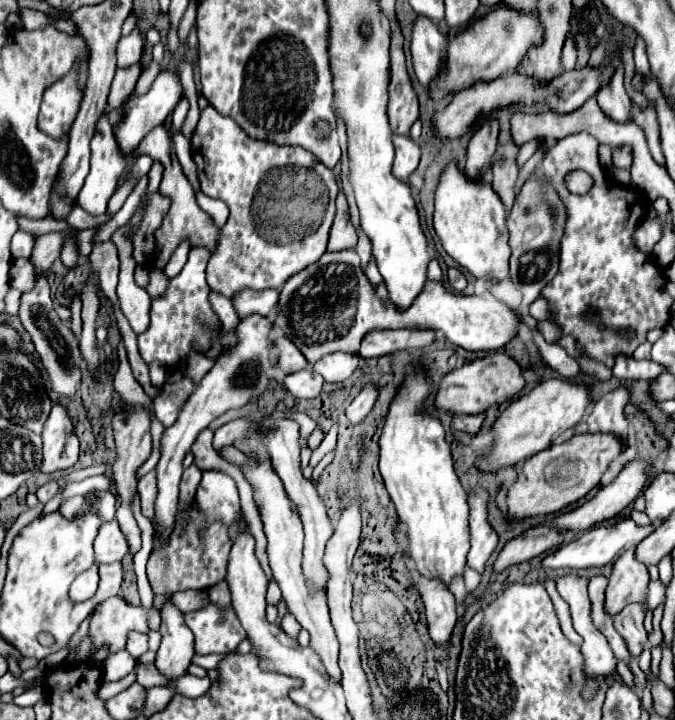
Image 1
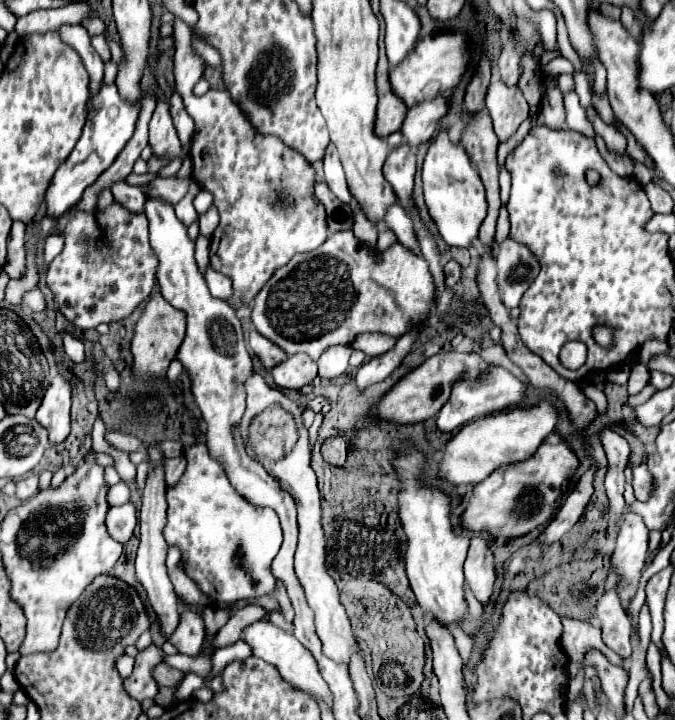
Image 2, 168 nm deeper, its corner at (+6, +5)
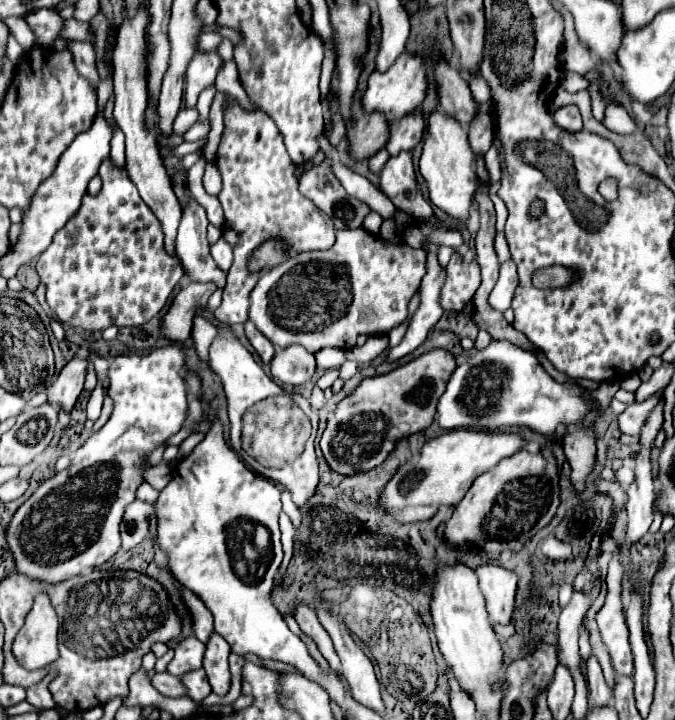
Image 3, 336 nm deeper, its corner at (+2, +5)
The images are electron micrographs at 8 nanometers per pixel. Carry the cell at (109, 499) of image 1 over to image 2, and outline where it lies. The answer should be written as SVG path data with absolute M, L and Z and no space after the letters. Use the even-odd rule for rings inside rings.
M120 482L120 484L112 486L112 488L108 490L106 500L108 500L108 504L110 504L110 506L126 504L126 502L130 500L130 488L128 488L128 484L126 484L126 482Z

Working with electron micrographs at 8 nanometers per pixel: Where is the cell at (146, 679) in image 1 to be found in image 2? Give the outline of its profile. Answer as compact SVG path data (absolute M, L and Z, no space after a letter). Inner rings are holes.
M158 664L154 670L152 670L152 676L154 680L158 682L158 686L176 686L184 674L172 666L166 666L166 664Z

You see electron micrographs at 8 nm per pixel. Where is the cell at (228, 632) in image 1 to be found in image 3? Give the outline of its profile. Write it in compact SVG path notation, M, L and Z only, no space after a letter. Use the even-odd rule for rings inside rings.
M190 636L190 638L178 642L178 646L174 648L174 658L166 670L172 676L182 676L186 672L202 668L204 650L206 650L206 646L196 636Z

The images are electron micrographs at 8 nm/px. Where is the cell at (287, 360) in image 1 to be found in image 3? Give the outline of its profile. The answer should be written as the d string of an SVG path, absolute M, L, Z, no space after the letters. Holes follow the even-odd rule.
M250 320L244 324L244 334L250 340L250 344L254 346L254 350L260 354L262 362L268 364L276 352L276 348L270 344L270 340L266 340L266 336L262 336L262 332L258 332L258 328L254 328L254 324Z

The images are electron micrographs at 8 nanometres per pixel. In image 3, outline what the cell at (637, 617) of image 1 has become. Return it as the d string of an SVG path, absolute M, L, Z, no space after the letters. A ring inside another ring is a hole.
M618 550L612 552L612 562L608 566L608 594L602 610L596 614L598 630L602 634L602 642L608 648L612 666L616 676L632 676L632 650L628 644L628 628L624 622L622 612L622 598L620 598L620 580L624 576L622 554Z

